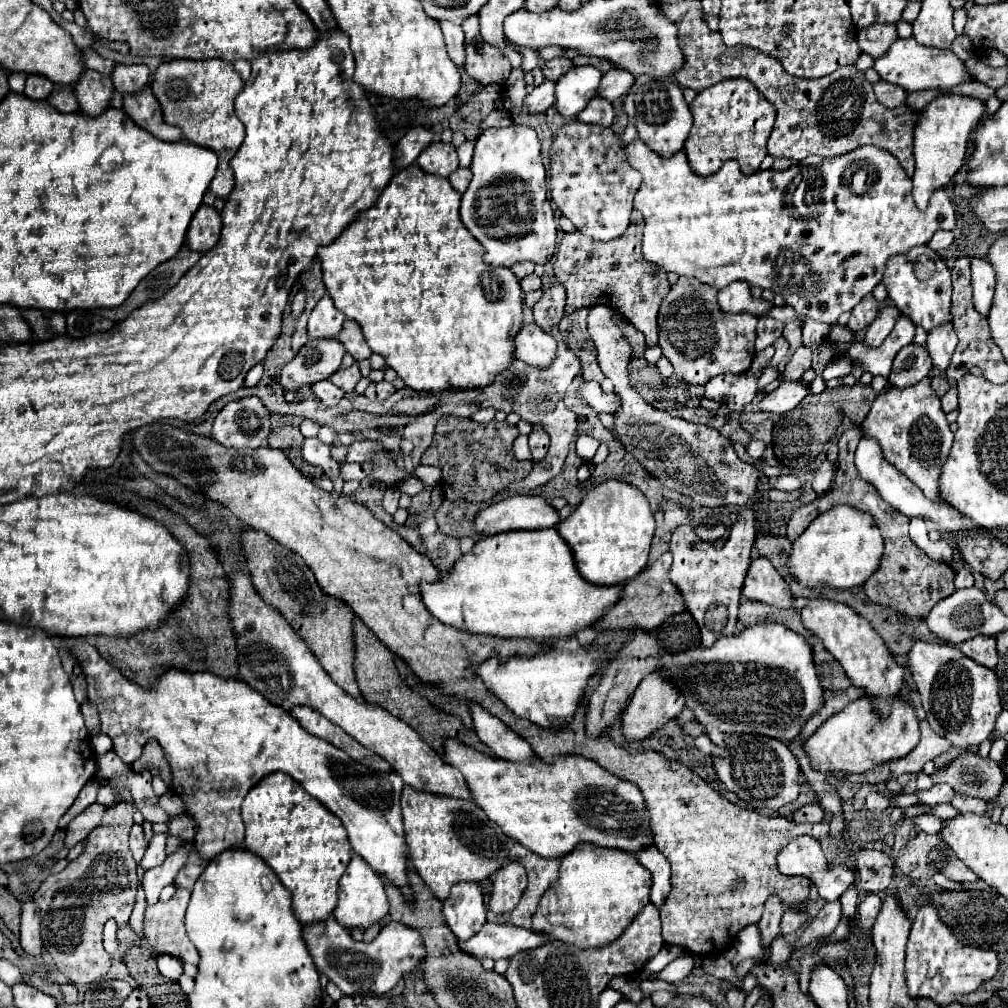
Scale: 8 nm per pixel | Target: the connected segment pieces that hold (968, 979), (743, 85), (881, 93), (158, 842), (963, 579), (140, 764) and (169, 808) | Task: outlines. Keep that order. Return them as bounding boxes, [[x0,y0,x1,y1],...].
[[905,903,999,1003],[685,79,775,175],[873,81,907,107],[141,833,167,867],[955,569,973,589],[135,741,169,779],[159,793,185,817]]

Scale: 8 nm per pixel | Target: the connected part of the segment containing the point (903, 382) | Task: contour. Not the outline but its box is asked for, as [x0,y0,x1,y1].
[889,343,933,387]

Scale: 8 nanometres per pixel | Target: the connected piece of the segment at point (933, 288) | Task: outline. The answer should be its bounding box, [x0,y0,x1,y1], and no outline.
[883,245,951,331]

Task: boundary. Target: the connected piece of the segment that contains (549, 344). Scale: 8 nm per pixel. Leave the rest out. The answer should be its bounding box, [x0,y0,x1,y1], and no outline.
[513,323,557,367]

